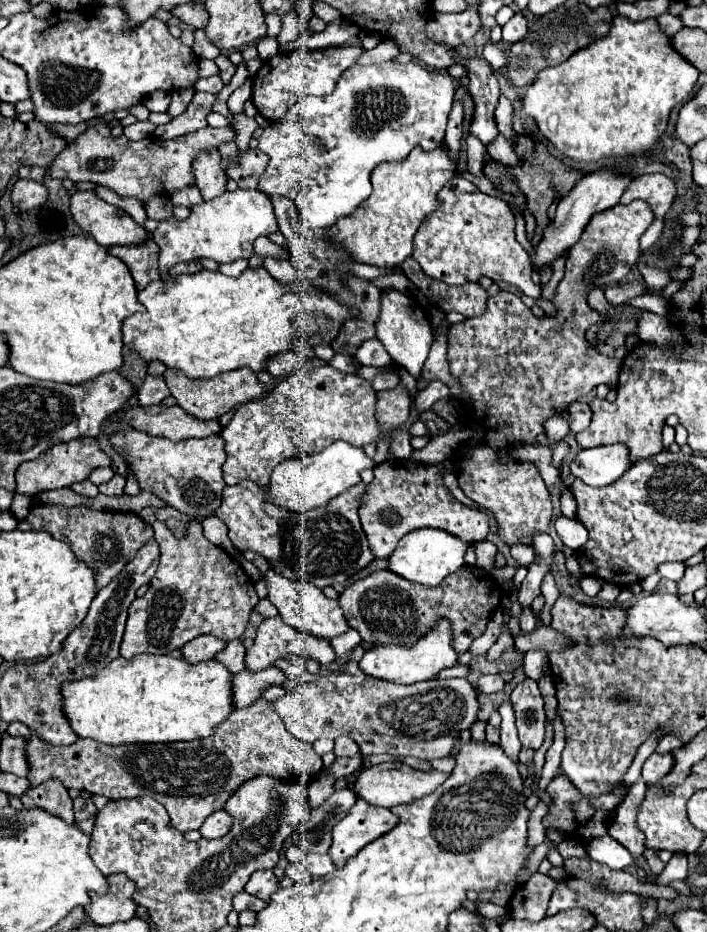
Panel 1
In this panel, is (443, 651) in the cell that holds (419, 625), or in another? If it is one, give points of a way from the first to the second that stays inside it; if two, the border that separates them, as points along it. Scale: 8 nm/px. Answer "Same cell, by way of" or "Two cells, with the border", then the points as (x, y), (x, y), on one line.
Two cells, with the border (412, 646), (415, 642), (419, 641), (419, 638), (425, 636), (425, 634), (427, 634), (429, 630), (432, 630), (435, 620), (438, 617)

